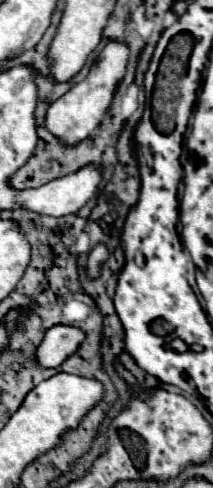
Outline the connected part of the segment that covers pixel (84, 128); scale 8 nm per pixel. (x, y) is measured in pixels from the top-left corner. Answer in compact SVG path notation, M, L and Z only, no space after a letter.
M117 41L107 43L105 49L99 53L97 61L91 65L89 75L83 81L79 81L77 85L73 85L63 97L59 97L57 101L53 101L49 105L47 115L45 115L45 127L49 129L49 133L53 133L65 145L77 145L77 141L83 141L85 137L89 137L99 127L101 119L105 117L105 111L109 109L109 105L113 101L117 83L125 75L127 59L129 59L127 45L117 43Z

